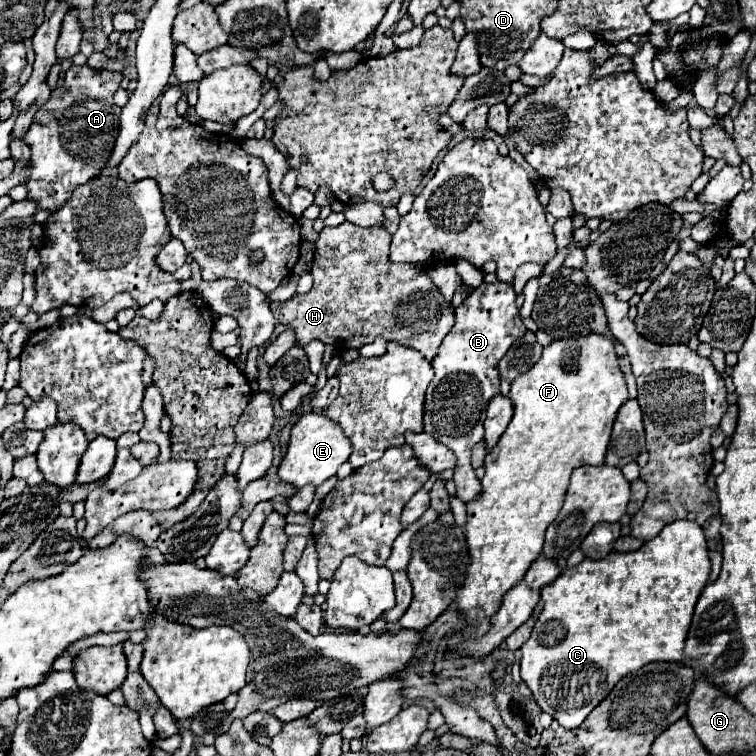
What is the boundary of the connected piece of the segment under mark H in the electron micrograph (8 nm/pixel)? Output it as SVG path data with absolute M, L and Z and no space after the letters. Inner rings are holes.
M342 222L334 228L324 226L316 242L316 252L312 260L312 290L306 294L296 294L292 300L284 302L278 316L282 324L288 324L296 330L298 344L306 344L316 338L324 344L332 344L336 350L360 350L364 344L374 342L376 336L382 336L390 342L418 350L426 360L432 360L436 356L444 336L454 324L454 310L446 304L444 314L444 296L430 282L426 272L418 272L410 264L392 264L388 260L388 246L390 234L384 230L384 226L362 228L350 222Z

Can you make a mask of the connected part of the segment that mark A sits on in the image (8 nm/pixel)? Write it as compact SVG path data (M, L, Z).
M70 66L64 76L64 86L54 88L50 100L36 112L22 140L32 148L32 174L26 188L28 200L34 200L38 208L56 212L70 200L76 186L100 176L114 150L114 136L118 136L120 106L114 104L114 92L120 80L120 72Z

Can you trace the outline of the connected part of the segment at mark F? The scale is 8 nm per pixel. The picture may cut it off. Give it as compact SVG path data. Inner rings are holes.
M590 334L578 340L556 340L544 348L538 364L512 382L510 400L514 404L514 416L498 444L486 454L486 474L480 480L482 492L466 504L464 530L470 564L466 566L464 584L458 588L454 598L456 610L464 622L460 630L464 640L486 634L490 618L500 608L502 596L520 582L528 566L542 552L544 532L562 508L572 470L582 464L604 464L612 424L618 408L628 400L628 390L616 364L614 344L606 336Z

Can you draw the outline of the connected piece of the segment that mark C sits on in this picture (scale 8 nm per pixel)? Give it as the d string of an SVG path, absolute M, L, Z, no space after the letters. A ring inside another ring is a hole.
M674 520L672 524L666 524L662 528L662 532L658 534L658 538L662 538L662 552L658 546L658 540L650 540L648 544L644 544L642 548L634 550L634 552L610 552L606 558L602 560L582 560L578 566L574 568L566 568L562 570L562 574L542 586L540 590L540 600L542 600L542 612L536 620L536 626L532 630L532 636L522 644L520 652L522 652L522 660L520 660L520 676L526 682L526 686L532 690L538 706L542 708L542 712L548 712L556 722L560 722L564 728L578 728L584 718L608 696L608 692L616 686L616 682L624 676L628 676L630 672L640 670L644 664L648 662L680 662L686 660L682 654L684 648L684 640L690 628L690 620L692 620L692 612L696 606L696 600L702 592L702 588L708 584L708 576L710 576L710 558L708 558L708 546L706 546L706 538L704 532L698 524L690 522L690 520Z

